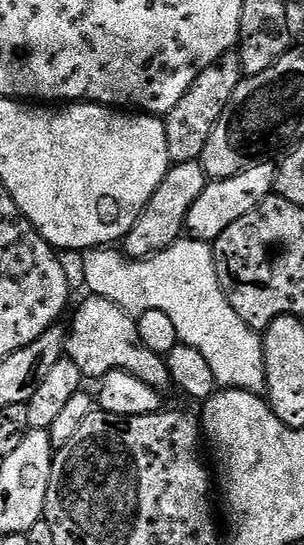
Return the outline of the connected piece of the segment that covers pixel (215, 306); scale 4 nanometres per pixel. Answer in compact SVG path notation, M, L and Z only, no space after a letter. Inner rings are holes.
M181 237L171 243L165 251L150 255L146 259L130 259L123 250L106 246L92 248L84 253L85 288L92 294L110 301L127 311L133 317L146 313L147 310L158 310L170 317L177 329L179 342L190 345L206 357L217 384L224 389L242 389L257 393L265 390L266 365L264 364L264 340L230 305L222 285L218 281L216 262L212 256L213 244L203 239Z

